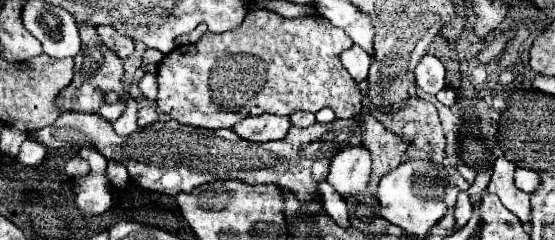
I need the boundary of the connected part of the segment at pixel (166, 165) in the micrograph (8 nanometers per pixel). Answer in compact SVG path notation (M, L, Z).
M63 112L55 124L41 128L39 132L31 132L29 136L37 138L45 148L65 148L65 150L77 150L81 146L93 146L97 148L107 160L115 160L127 166L129 176L145 190L169 194L175 196L177 192L191 192L199 184L215 182L215 180L241 180L247 184L277 184L283 188L293 190L299 196L299 202L305 206L311 192L317 192L317 184L327 178L329 162L331 158L341 152L347 146L361 146L361 128L357 128L357 122L353 118L335 118L329 124L315 122L309 128L289 128L287 136L277 142L265 142L255 144L241 140L233 130L205 130L205 128L193 128L179 124L177 120L159 120L147 128L137 128L129 136L115 134L113 126L103 120L97 114L83 114L83 112Z

